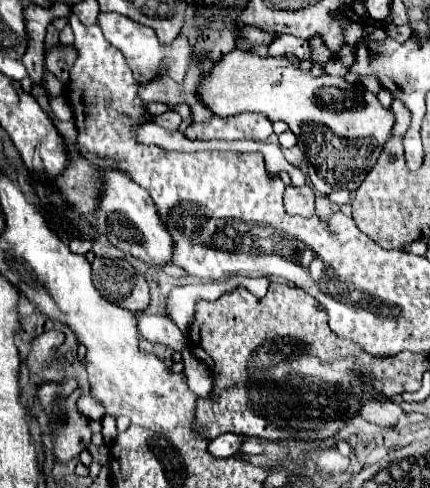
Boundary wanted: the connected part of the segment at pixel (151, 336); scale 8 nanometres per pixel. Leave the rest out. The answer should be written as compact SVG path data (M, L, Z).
M146 312L134 314L138 318L138 334L152 344L162 344L174 352L182 352L186 336L174 326L168 316L150 316Z

